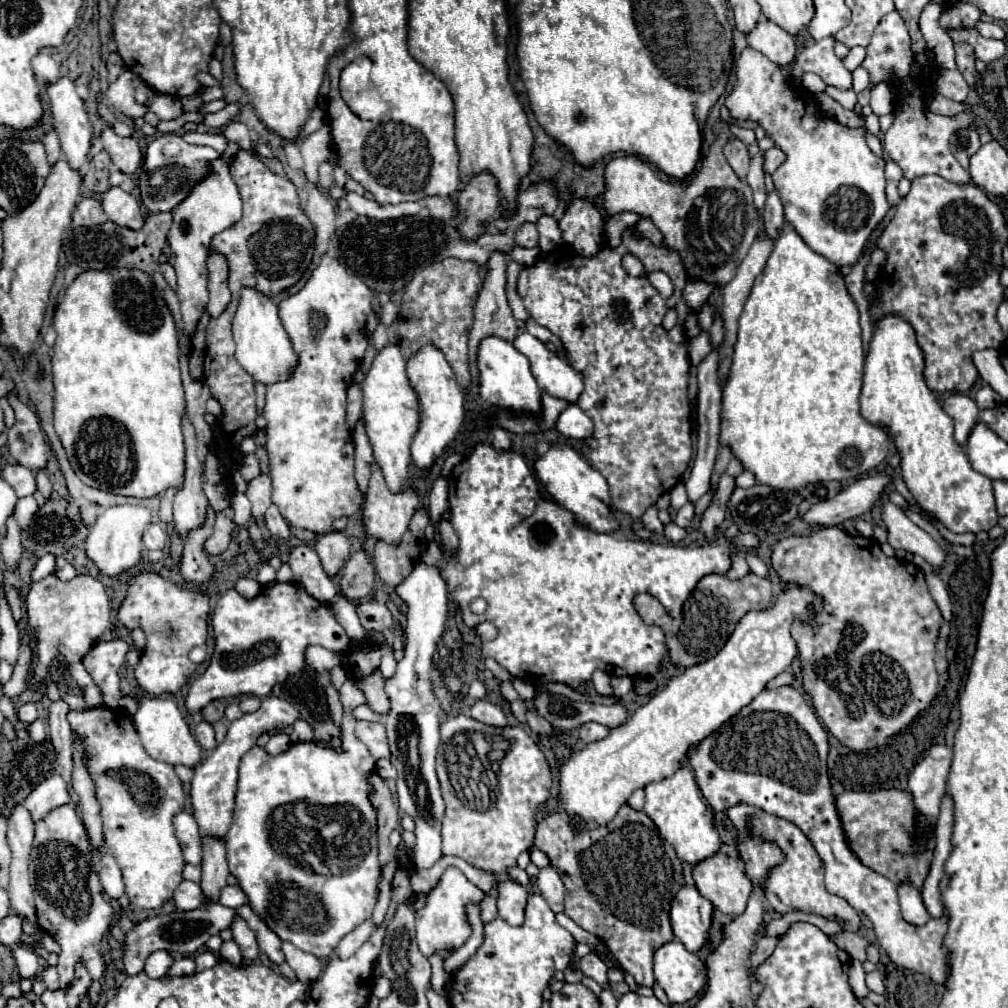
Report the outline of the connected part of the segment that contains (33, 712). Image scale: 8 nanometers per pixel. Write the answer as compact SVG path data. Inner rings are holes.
M26 702L24 706L20 706L20 710L18 710L18 720L20 720L20 722L32 724L36 718L38 718L38 708L36 708L36 704Z

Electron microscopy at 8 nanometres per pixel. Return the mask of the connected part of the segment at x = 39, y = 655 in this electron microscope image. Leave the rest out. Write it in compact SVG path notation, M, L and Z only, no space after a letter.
M46 576L32 584L26 598L26 616L38 636L34 674L30 682L40 686L48 676L52 676L58 654L64 654L68 662L78 662L90 652L96 638L110 624L110 598L102 582L92 576L76 576L70 582L60 582L56 576Z

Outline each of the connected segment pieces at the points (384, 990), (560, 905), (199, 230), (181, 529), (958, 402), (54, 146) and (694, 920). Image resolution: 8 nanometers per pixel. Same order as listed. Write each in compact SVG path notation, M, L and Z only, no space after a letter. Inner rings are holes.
M376 978L374 980L374 986L372 986L372 994L374 996L378 996L378 998L386 998L386 996L390 996L390 992L392 992L392 982L388 980L388 978Z
M546 866L540 870L536 878L536 886L554 912L564 910L564 884L560 880L560 874L552 866Z
M224 160L214 162L214 174L210 174L210 178L204 178L198 186L194 186L190 198L186 198L186 202L182 202L182 206L178 206L178 210L174 210L172 216L174 216L174 224L168 232L168 244L174 252L174 270L178 276L176 294L182 304L182 320L186 332L192 336L208 304L206 260L210 254L210 242L218 232L230 228L242 216L242 200L230 178L228 164Z
M188 418L182 420L186 442L186 480L184 488L174 496L174 530L184 538L190 530L204 524L208 516L208 498L200 482L200 460L196 456L196 434Z
M956 394L944 400L944 410L954 420L954 440L964 446L968 442L968 436L972 434L972 428L978 422L978 406L972 398Z
M48 132L44 136L44 146L46 146L46 154L48 154L48 162L50 166L54 166L60 158L62 158L62 152L60 152L60 142L58 142L58 136L52 132Z
M684 886L670 910L674 936L686 946L690 952L700 952L710 942L714 906L710 900L700 896L694 886Z

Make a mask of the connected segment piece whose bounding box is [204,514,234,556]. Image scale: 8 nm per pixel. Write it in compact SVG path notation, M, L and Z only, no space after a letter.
M218 514L218 524L214 526L212 536L204 544L208 554L218 556L228 548L228 544L230 544L230 540L228 540L230 538L230 528L234 528L234 524L230 526L230 520L232 520L232 514Z

